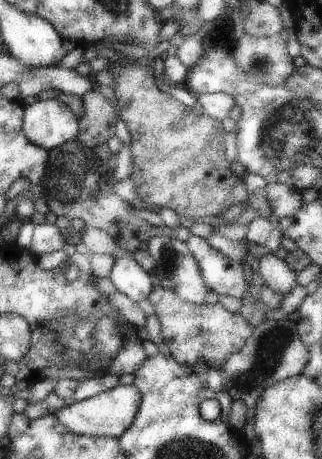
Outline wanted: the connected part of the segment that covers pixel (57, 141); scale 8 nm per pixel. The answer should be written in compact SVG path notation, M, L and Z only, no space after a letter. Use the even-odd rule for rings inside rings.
M37 99L24 108L23 130L36 146L50 151L79 134L76 114L56 99Z

